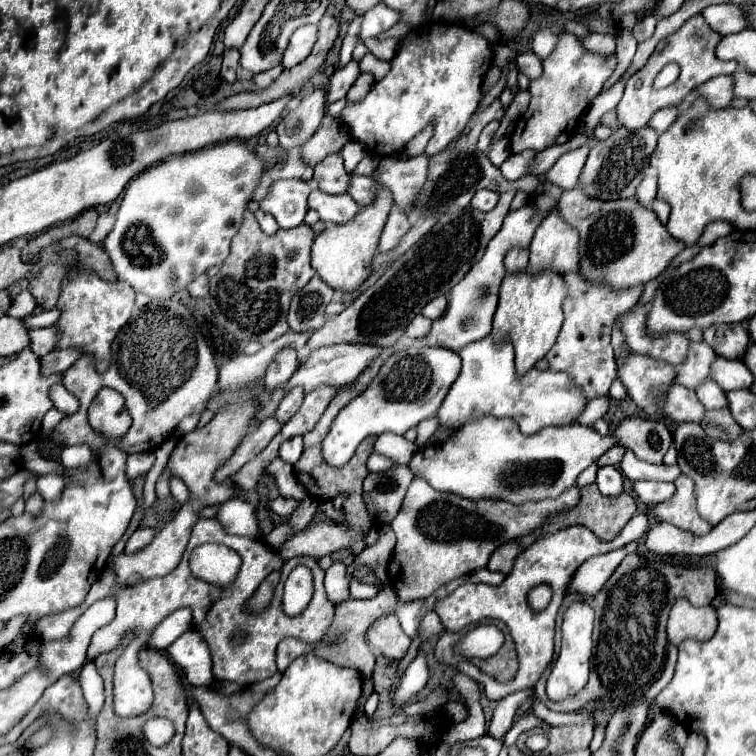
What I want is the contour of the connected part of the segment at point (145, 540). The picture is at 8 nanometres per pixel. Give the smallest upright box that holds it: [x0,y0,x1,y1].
[125,528,155,554]

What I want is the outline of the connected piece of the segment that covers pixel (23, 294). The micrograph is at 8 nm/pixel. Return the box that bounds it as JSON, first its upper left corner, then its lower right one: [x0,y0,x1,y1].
[7,280,37,319]

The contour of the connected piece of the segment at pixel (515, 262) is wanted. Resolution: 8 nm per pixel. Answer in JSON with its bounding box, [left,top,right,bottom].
[505,248,529,272]

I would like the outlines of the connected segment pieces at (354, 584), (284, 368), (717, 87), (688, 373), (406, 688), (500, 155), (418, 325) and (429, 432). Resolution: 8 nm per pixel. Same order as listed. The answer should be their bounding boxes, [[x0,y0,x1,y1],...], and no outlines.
[[347,564,377,598],[265,350,299,394],[695,76,733,108],[675,342,717,388],[395,654,429,706],[489,138,509,166],[405,314,431,340],[415,418,439,448]]

